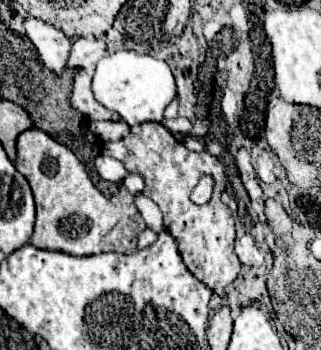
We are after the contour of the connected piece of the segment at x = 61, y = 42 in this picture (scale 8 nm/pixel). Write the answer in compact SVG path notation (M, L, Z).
M24 17L24 29L28 39L36 45L42 63L54 73L62 73L66 67L66 59L70 53L70 39L56 27L46 21L38 21L36 17Z

